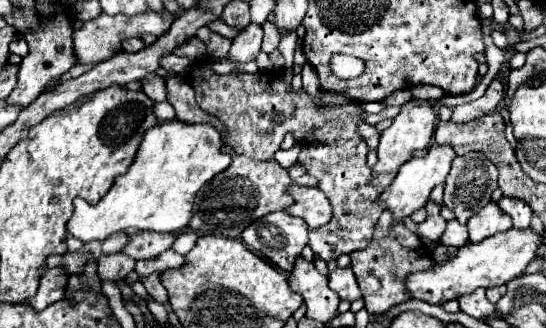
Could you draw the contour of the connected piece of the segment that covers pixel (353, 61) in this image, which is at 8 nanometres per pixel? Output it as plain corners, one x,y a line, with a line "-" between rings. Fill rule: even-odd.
332,55
330,69
338,79
352,79
364,73
366,63
364,59
358,59
352,55

